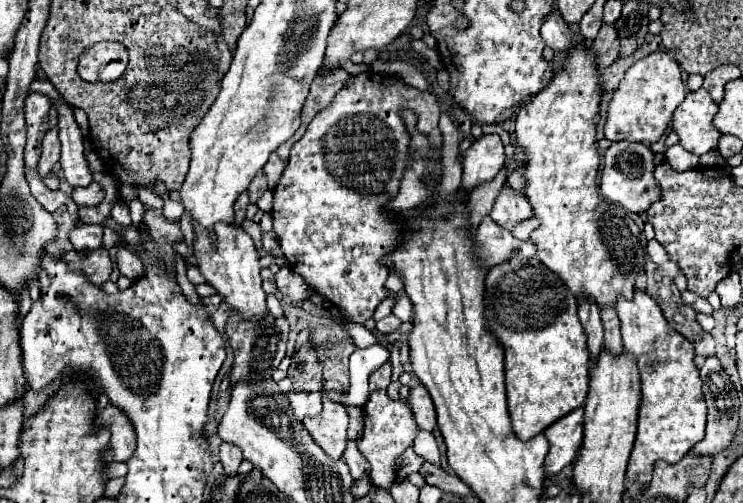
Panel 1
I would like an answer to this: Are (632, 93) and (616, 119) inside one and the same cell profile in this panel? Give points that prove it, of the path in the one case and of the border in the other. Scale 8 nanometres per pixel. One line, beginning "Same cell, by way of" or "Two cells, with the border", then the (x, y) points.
Same cell, by way of (621, 105)

